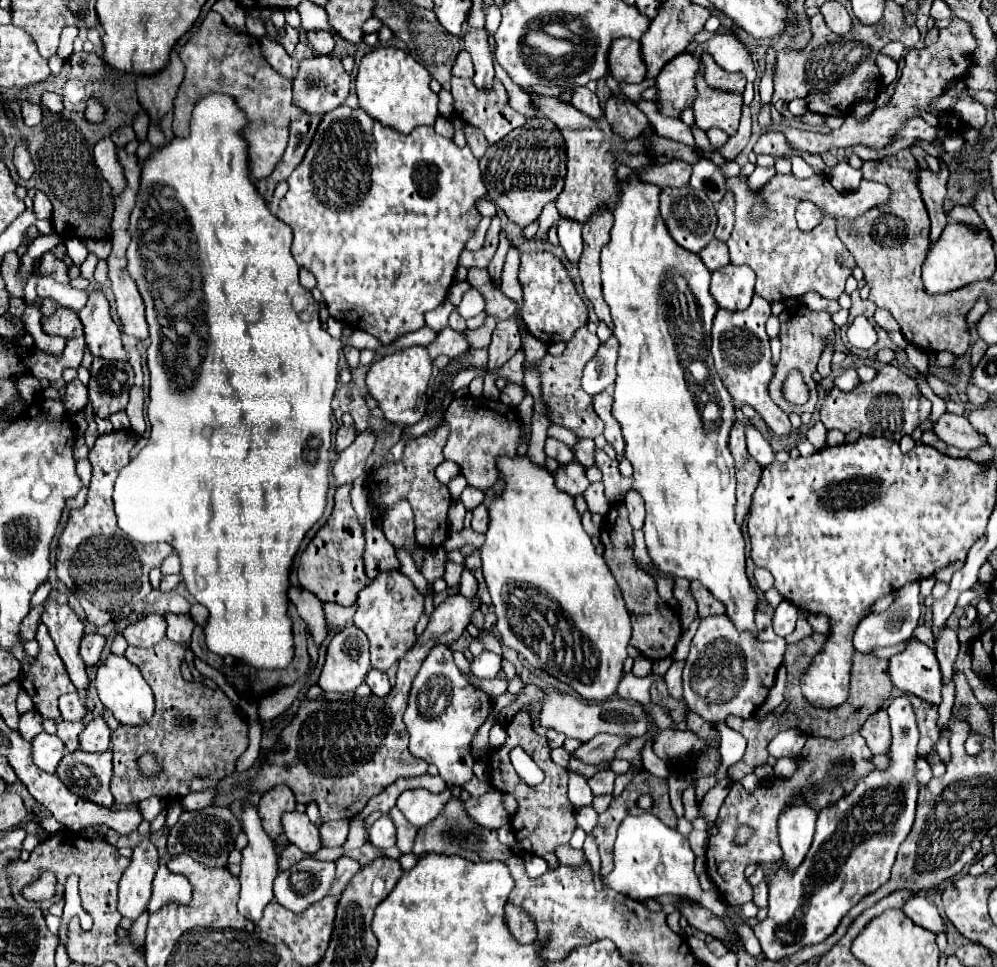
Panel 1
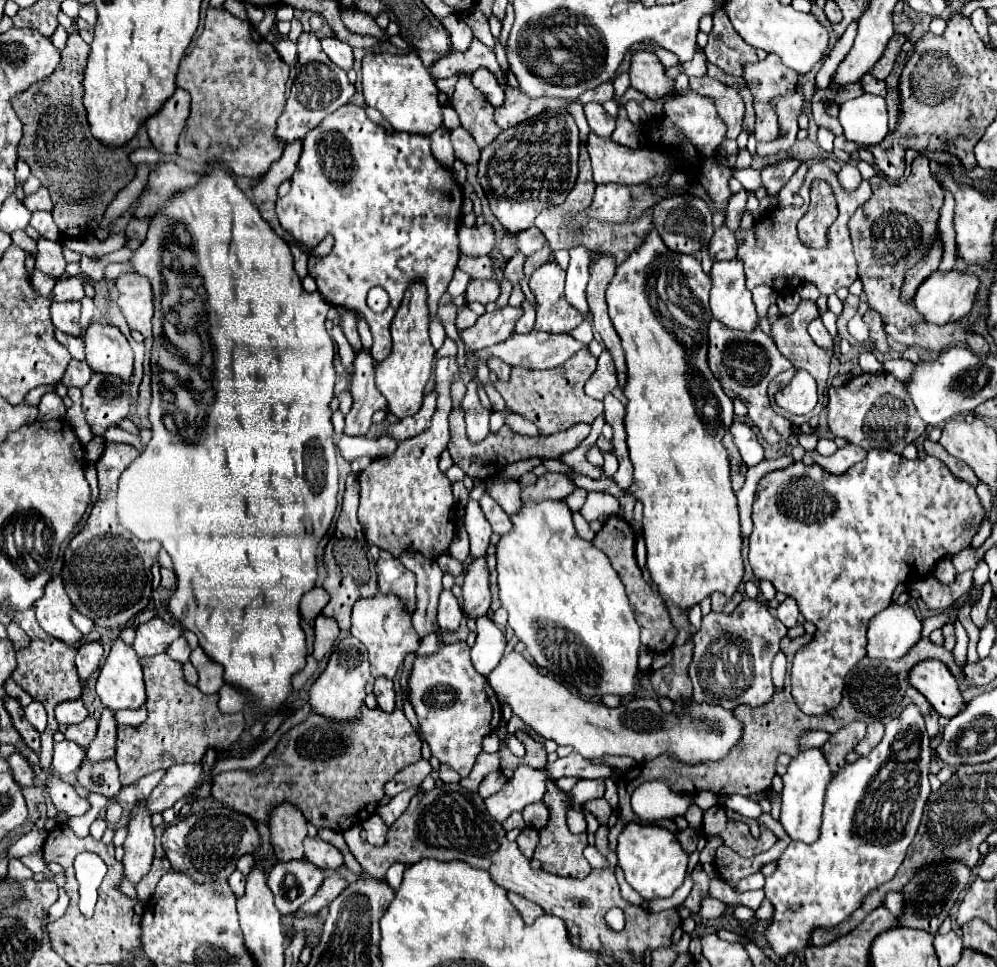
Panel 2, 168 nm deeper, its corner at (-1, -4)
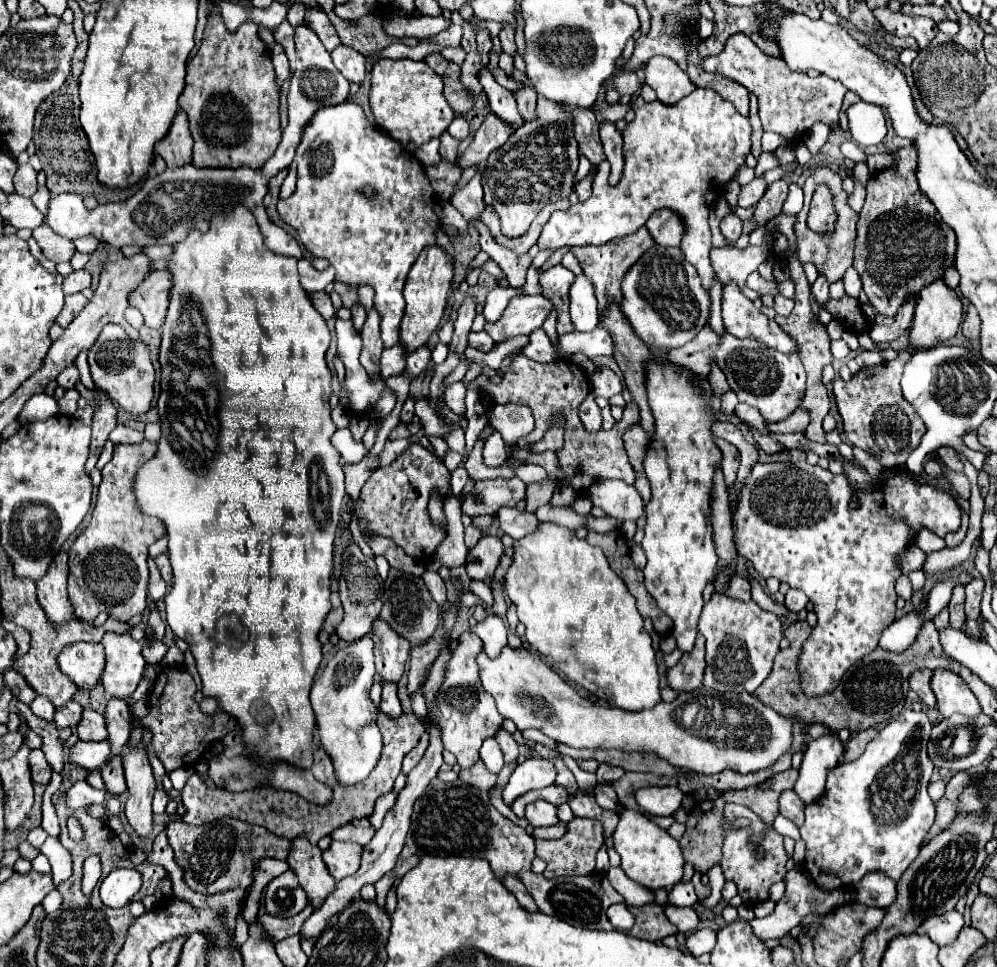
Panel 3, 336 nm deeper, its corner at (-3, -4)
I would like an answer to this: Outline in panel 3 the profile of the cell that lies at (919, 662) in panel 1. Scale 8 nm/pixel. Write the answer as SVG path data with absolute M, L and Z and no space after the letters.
M935 670L931 688L939 700L939 712L949 718L951 714L977 716L981 706L969 686L951 670Z

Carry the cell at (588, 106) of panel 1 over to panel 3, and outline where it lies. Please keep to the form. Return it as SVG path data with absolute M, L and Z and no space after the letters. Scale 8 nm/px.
M611 122L601 124L601 142L603 142L603 148L605 148L605 156L611 164L609 184L617 186L619 180L621 180L621 174L623 174L625 160L623 160L623 152L621 152L623 138L621 138L621 132L615 128L615 124L611 124Z

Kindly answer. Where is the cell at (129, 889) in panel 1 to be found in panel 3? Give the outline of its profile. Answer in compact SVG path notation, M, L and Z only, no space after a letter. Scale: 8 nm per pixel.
M141 746L125 748L123 768L125 768L125 778L127 778L125 816L139 836L147 836L153 828L151 800L155 792L155 776L147 760L147 750Z

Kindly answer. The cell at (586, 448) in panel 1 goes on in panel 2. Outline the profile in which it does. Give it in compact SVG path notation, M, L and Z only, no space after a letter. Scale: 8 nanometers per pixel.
M453 408L449 416L449 428L451 428L451 440L449 440L449 454L471 480L487 480L495 476L501 468L507 464L519 462L519 460L529 460L529 458L561 458L565 452L571 452L577 448L587 436L589 436L589 424L575 424L565 432L557 432L551 436L525 436L513 432L507 424L499 432L489 432L489 436L481 442L471 442L465 432L465 418L461 408Z

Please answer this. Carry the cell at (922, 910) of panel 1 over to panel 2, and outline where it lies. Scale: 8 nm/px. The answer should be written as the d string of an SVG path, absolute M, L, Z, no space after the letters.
M889 892L889 896L885 896L885 906L889 908L889 912L891 912L895 918L903 916L903 910L905 910L903 894L899 894L899 892Z

